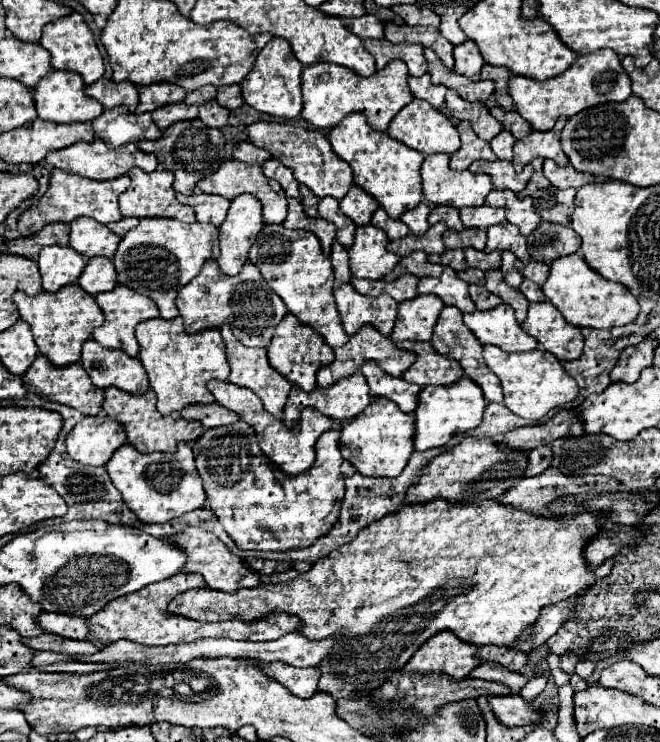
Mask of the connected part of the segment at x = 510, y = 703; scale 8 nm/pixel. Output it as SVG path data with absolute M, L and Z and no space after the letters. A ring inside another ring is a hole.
M519 694L491 696L489 706L497 722L503 726L525 726L543 718L543 714L533 704L525 704Z

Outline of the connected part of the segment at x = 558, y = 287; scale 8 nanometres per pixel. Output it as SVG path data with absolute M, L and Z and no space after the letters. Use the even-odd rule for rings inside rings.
M579 254L563 256L551 264L551 274L547 282L541 286L543 294L555 308L565 316L567 322L571 322L577 328L599 328L607 330L613 326L629 324L639 314L637 298L617 282L607 282L595 274Z

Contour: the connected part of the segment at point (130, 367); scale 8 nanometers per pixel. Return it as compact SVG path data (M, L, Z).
M87 340L83 344L81 366L101 390L119 388L129 394L143 394L149 388L149 380L139 358L127 358L121 350L103 350L95 340Z

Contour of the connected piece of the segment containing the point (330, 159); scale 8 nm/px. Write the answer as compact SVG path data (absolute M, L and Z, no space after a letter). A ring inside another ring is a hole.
M255 122L249 126L249 142L269 150L273 158L277 158L287 168L291 168L295 174L295 180L307 186L317 198L331 196L335 200L341 200L353 184L351 166L347 166L347 162L337 158L337 154L329 146L329 140L319 130L307 130L293 124Z

